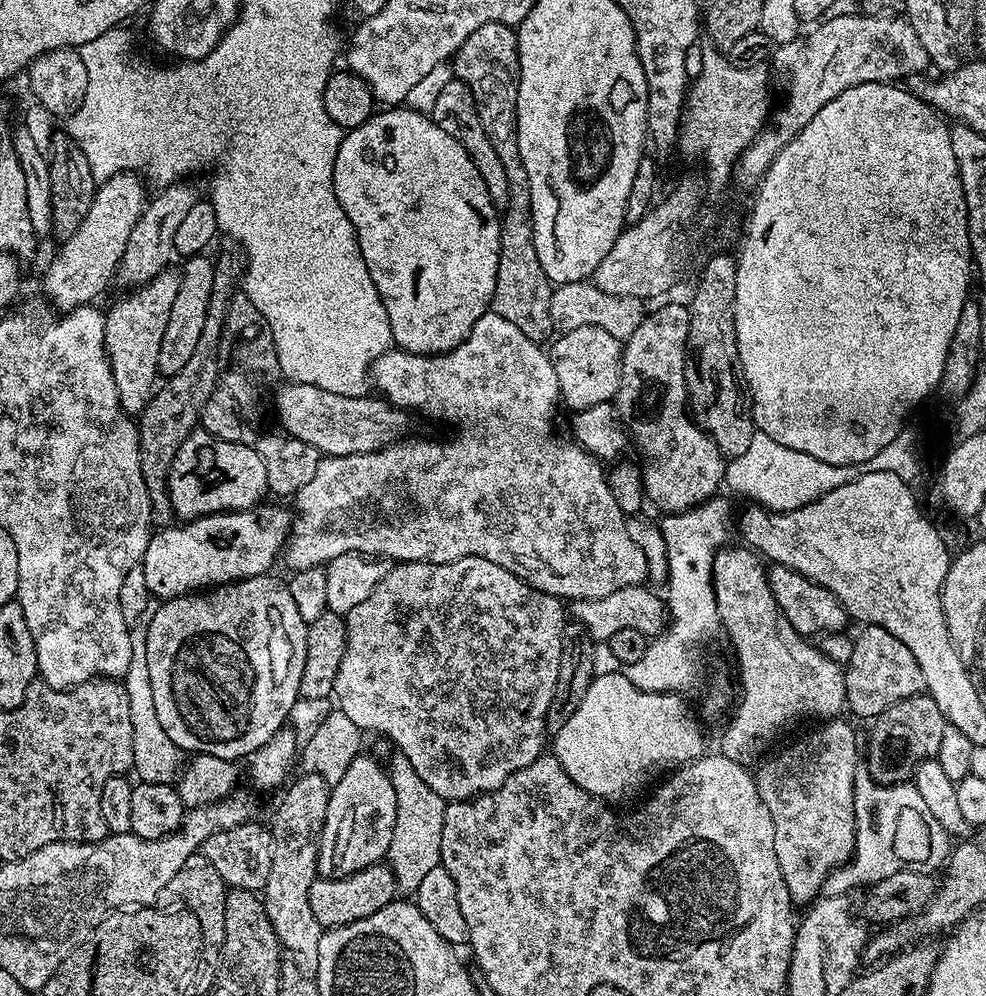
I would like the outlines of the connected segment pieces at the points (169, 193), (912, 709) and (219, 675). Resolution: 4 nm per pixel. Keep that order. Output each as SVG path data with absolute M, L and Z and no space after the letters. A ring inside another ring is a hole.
M177 182L168 187L159 189L156 197L149 199L144 205L144 212L138 218L134 230L130 234L130 242L126 242L126 254L122 254L122 262L116 268L115 279L125 284L125 289L131 290L139 285L155 278L160 272L169 267L174 260L174 233L178 231L178 225L184 221L184 217L201 199L199 192L192 182Z
M927 694L911 696L894 706L890 706L880 716L871 721L872 733L868 736L868 765L866 771L878 784L899 784L911 777L916 765L923 760L930 760L938 754L938 745L942 743L942 730L946 721L938 702Z
M271 575L251 576L245 580L233 580L231 584L222 584L211 590L197 590L186 596L176 596L165 600L156 613L153 611L146 620L146 666L150 666L150 690L154 694L154 714L162 730L166 730L166 738L178 746L184 754L214 754L214 758L222 758L233 762L243 761L257 752L274 734L289 723L293 708L301 699L300 683L302 682L302 666L306 664L306 634L308 623L298 614L298 606L294 606L294 598L290 598L290 590L280 581L271 580Z

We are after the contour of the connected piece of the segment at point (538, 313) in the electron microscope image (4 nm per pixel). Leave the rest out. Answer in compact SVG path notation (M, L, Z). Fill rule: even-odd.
M499 22L478 26L478 30L474 30L474 34L470 34L470 38L466 38L456 52L454 76L470 86L478 118L482 118L482 130L486 130L486 138L490 138L490 146L494 146L494 154L498 154L502 166L506 166L506 182L510 182L510 202L503 209L500 221L498 278L494 282L491 311L506 318L506 322L511 322L513 326L518 326L526 338L537 342L547 341L554 332L550 318L550 298L554 285L546 270L542 270L542 262L534 250L530 182L526 178L526 166L522 166L522 154L518 154L516 103L520 63L515 31Z

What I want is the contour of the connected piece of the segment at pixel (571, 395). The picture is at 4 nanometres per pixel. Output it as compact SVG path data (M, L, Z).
M581 326L579 330L559 333L551 344L550 355L554 374L558 374L563 407L578 413L615 401L622 374L622 342L614 338L614 334L601 330L599 326Z

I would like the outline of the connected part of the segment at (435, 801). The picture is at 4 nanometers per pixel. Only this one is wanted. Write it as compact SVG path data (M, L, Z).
M393 751L391 755L386 770L395 788L396 810L394 835L390 840L386 862L395 875L397 889L401 893L412 894L422 879L441 865L442 819L445 818L448 804L419 778L418 772L404 754Z

